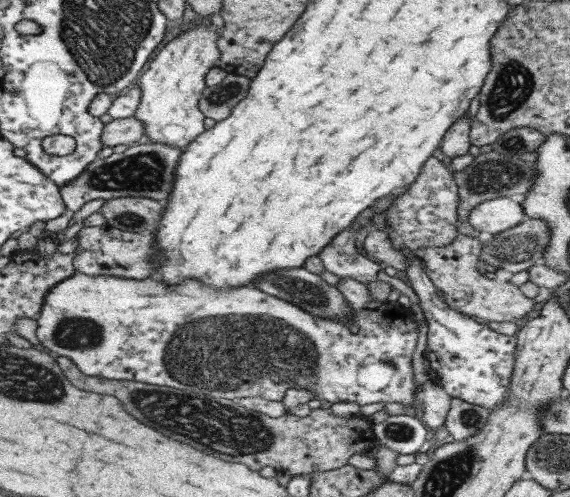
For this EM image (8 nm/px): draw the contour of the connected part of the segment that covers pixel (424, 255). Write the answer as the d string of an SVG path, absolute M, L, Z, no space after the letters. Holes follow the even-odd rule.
M457 233L450 244L436 248L420 248L414 256L420 260L426 277L432 282L435 289L440 289L446 297L444 303L453 310L470 318L477 317L484 322L515 322L534 311L534 301L521 287L512 285L509 281L492 283L479 274L478 256L482 243L476 238ZM488 297L490 299L484 299Z

